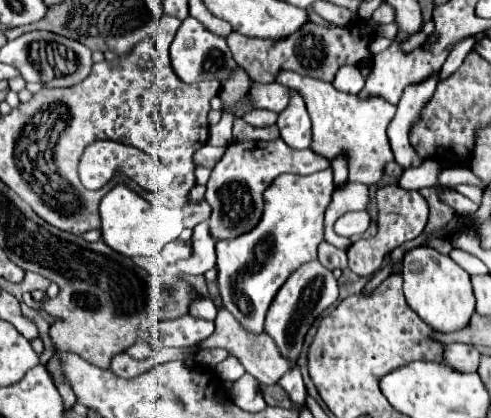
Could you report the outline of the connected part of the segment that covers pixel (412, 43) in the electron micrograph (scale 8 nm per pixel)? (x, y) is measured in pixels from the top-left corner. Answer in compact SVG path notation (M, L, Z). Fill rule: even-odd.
M431 19L431 29L425 31L425 27L418 34L414 34L405 41L405 51L412 51L421 45L434 32L434 23Z

